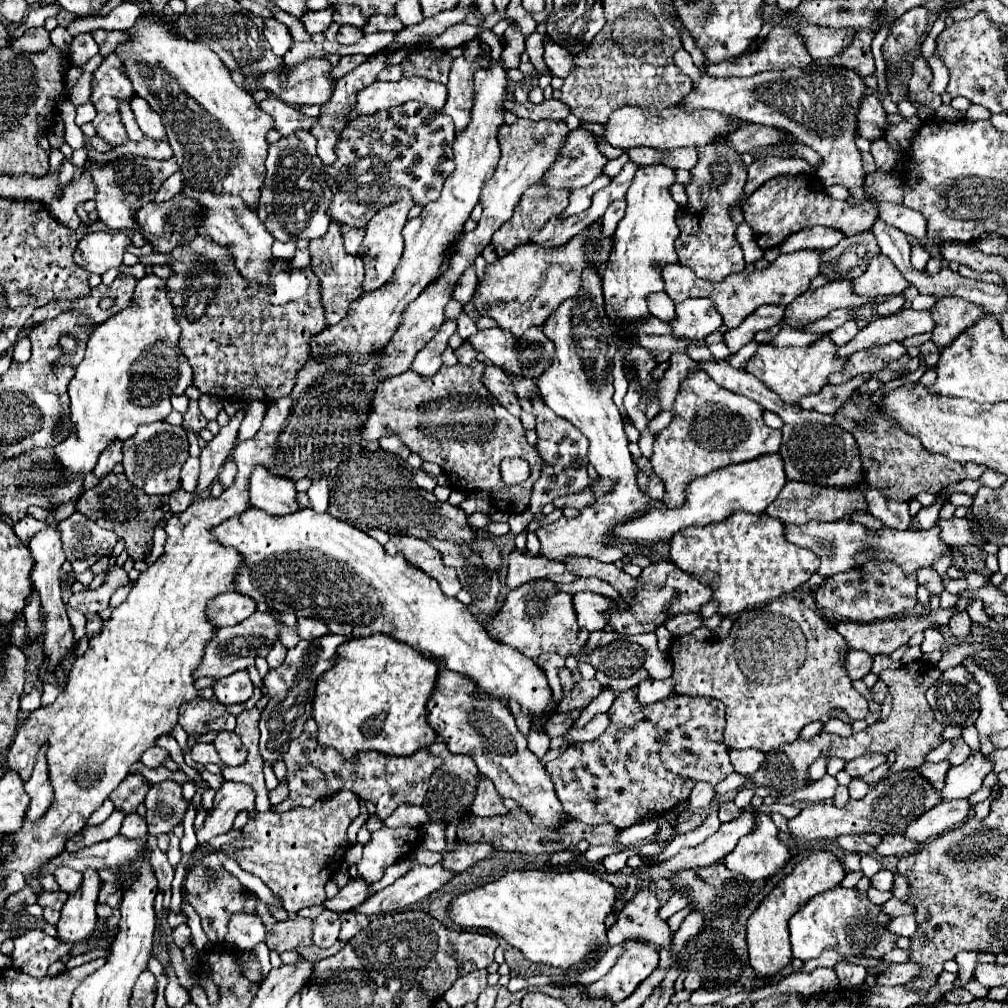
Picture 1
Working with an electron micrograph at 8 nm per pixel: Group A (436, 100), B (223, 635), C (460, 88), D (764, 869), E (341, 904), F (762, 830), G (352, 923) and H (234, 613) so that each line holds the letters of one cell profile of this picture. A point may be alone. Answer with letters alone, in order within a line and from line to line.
A
B
C
D F
E
G
H

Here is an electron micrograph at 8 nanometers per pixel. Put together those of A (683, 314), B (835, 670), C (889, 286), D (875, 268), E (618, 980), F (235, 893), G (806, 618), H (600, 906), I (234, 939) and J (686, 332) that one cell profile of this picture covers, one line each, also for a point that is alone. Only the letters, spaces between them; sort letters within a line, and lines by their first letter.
A J
B G
C D
E
F
H
I

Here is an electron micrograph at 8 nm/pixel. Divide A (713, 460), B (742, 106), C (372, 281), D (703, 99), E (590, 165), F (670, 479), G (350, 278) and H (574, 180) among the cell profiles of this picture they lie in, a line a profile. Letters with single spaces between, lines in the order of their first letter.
A F
B D
C
E H
G

